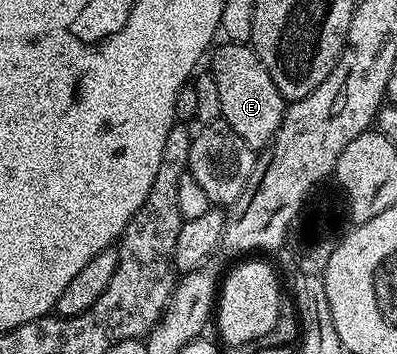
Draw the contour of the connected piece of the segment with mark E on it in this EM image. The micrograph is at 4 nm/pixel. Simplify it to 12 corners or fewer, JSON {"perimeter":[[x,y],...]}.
{"perimeter":[[248,43],[212,53],[221,119],[264,150],[287,101]]}

